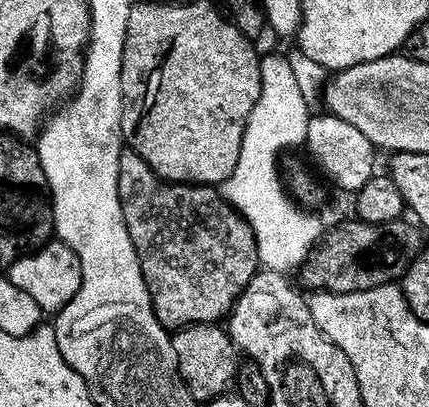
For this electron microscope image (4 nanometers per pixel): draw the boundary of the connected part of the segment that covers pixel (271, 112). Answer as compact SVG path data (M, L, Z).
M281 55L264 56L261 59L261 92L255 109L251 109L249 119L245 122L243 141L239 149L239 161L223 184L223 197L251 225L257 242L257 261L262 268L282 273L296 272L314 250L315 244L323 234L323 226L316 219L316 214L298 206L291 198L286 184L282 181L281 171L277 168L277 154L284 147L301 147L305 141L311 110L305 104L305 95L301 92L301 83L293 72L293 67Z

